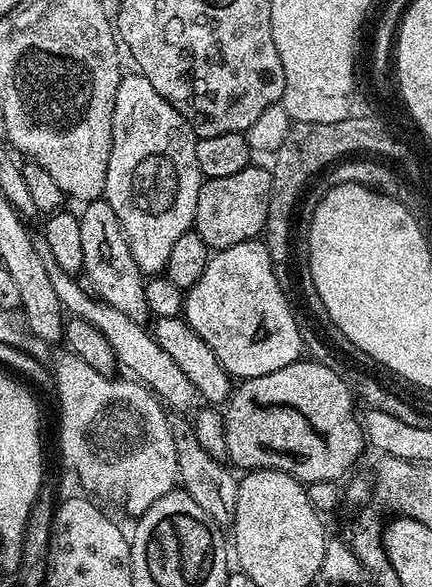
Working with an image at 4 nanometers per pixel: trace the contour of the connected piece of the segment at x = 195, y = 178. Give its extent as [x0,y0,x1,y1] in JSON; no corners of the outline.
[103,72,203,276]

